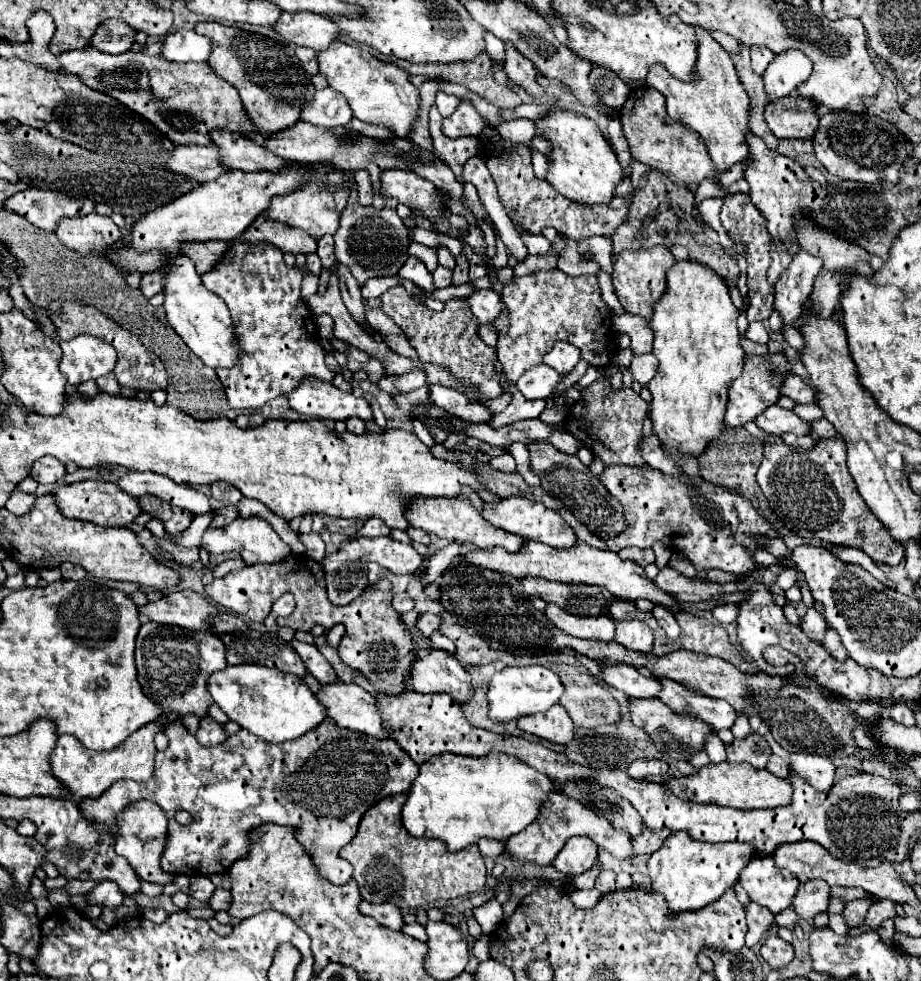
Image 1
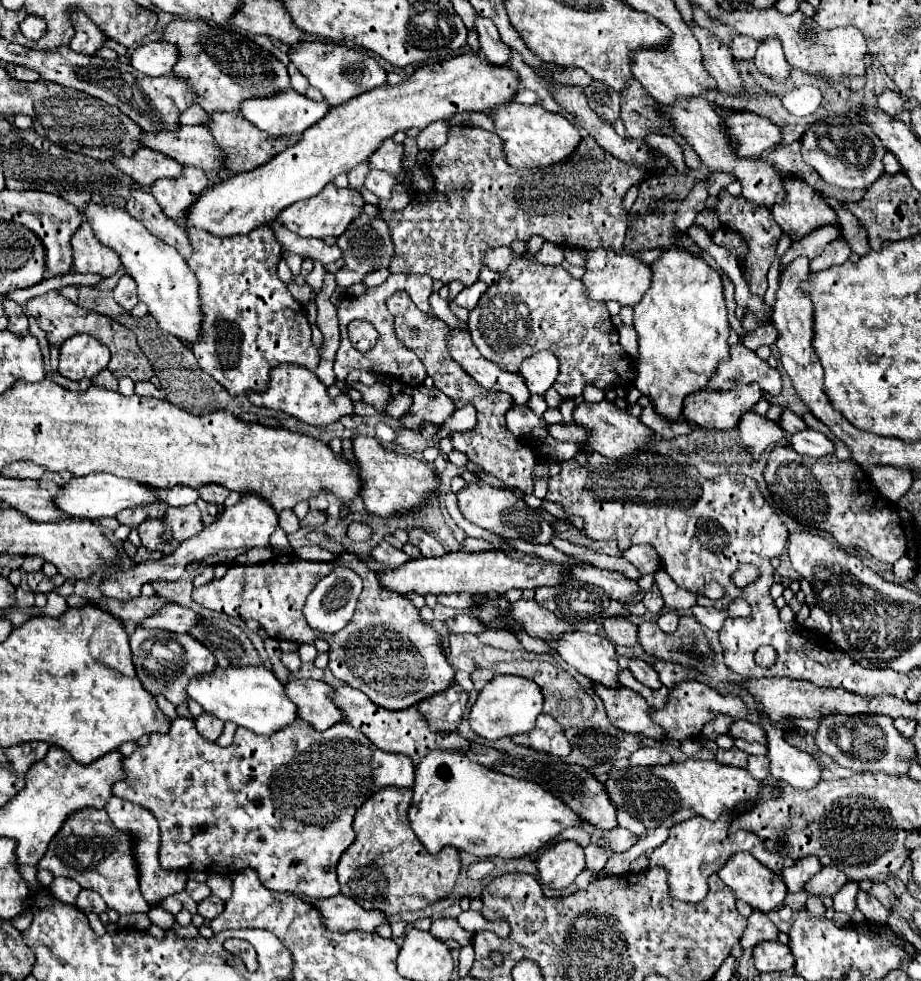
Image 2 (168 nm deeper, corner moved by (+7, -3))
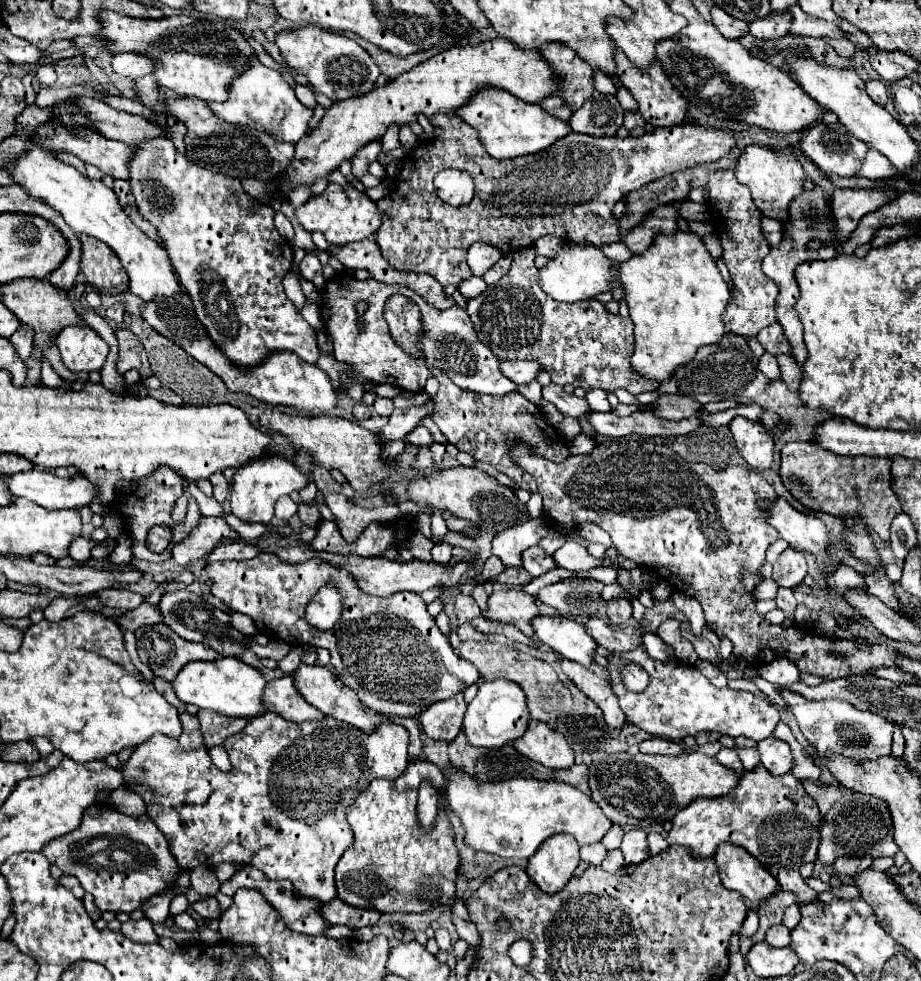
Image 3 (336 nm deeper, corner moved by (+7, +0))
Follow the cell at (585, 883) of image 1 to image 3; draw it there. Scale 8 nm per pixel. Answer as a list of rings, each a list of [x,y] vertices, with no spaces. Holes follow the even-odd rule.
[[[614,824],[614,826],[608,830],[608,834],[604,836],[602,844],[604,844],[608,850],[614,850],[614,848],[620,848],[622,838],[624,838],[624,828],[618,826],[618,824]]]

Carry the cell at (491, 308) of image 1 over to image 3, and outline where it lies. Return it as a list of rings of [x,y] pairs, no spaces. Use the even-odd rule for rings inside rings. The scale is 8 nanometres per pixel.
[[[472,276],[472,278],[464,280],[464,282],[460,282],[460,294],[466,296],[466,298],[474,298],[474,296],[482,294],[484,290],[486,290],[486,282],[482,278],[478,278],[478,276]]]

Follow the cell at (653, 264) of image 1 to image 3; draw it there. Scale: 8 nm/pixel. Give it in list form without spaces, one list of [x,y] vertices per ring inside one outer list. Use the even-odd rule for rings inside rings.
[[[564,242],[556,258],[550,258],[548,264],[538,274],[540,288],[558,302],[578,302],[594,298],[600,292],[608,292],[610,282],[620,284],[618,268],[610,264],[610,260],[602,254],[600,248],[584,242]]]

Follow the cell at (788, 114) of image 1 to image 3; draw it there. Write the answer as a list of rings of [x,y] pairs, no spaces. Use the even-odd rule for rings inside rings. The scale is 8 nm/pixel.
[[[438,112],[430,118],[430,122],[434,128],[442,128],[442,134],[424,144],[418,144],[404,156],[400,172],[396,176],[396,190],[376,202],[378,208],[386,214],[384,224],[376,234],[376,242],[382,250],[382,256],[390,260],[396,270],[426,272],[434,276],[442,286],[458,286],[462,280],[472,276],[466,264],[466,252],[474,242],[486,242],[498,248],[502,254],[530,248],[542,236],[558,236],[568,242],[590,242],[598,248],[610,242],[618,242],[618,220],[612,218],[612,206],[618,200],[622,200],[628,192],[638,190],[658,178],[670,176],[678,170],[686,170],[704,162],[716,162],[718,158],[728,154],[732,146],[736,146],[736,138],[742,138],[742,132],[714,130],[688,122],[670,128],[656,128],[652,134],[628,138],[594,138],[570,132],[542,152],[510,160],[496,160],[484,152],[476,130],[464,124],[458,116]],[[442,168],[458,168],[472,176],[474,198],[470,204],[450,206],[438,198],[432,180]]]

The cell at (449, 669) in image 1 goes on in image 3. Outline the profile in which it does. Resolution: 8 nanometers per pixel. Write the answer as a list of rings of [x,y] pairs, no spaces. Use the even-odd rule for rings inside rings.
[[[456,694],[450,700],[436,702],[432,704],[432,708],[428,708],[420,716],[422,730],[432,740],[452,742],[462,730],[464,712],[466,712],[466,704],[464,704],[462,694]]]

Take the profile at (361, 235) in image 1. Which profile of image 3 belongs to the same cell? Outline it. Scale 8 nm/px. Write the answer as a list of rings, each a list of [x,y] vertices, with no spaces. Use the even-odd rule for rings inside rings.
[[[380,138],[370,140],[364,148],[360,148],[360,152],[356,152],[354,162],[352,162],[352,174],[354,174],[356,178],[364,176],[364,174],[368,172],[368,164],[376,160],[376,156],[378,156],[380,150],[382,150],[382,146],[380,146]]]

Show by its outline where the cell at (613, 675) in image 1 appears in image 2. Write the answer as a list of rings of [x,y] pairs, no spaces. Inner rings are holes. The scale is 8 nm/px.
[[[582,631],[564,633],[558,639],[556,651],[568,665],[590,681],[602,683],[604,687],[620,687],[616,649],[606,637]]]

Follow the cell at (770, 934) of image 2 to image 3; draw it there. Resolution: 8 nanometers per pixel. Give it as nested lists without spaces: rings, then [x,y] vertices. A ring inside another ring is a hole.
[[[782,924],[772,926],[768,930],[768,934],[766,934],[766,942],[770,946],[774,946],[774,948],[784,948],[784,946],[790,944],[790,930],[786,926],[782,926]]]

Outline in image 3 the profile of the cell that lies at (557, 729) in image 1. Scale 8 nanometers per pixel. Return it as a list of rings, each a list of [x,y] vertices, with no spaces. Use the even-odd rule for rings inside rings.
[[[530,720],[524,736],[514,742],[514,748],[546,768],[570,768],[574,764],[574,750],[564,736],[538,720]]]

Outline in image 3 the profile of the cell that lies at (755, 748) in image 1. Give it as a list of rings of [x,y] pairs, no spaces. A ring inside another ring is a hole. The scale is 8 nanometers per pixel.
[[[720,748],[720,752],[716,754],[716,760],[718,760],[722,766],[732,768],[732,770],[734,770],[734,772],[738,772],[738,774],[742,774],[742,772],[744,772],[742,762],[738,760],[738,754],[736,754],[736,750],[734,750],[734,748]]]

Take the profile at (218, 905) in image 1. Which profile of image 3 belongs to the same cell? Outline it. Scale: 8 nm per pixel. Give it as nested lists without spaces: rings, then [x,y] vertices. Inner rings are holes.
[[[204,898],[200,902],[194,902],[192,908],[202,916],[202,918],[210,918],[216,920],[220,916],[220,908],[218,908],[218,900],[216,898]]]

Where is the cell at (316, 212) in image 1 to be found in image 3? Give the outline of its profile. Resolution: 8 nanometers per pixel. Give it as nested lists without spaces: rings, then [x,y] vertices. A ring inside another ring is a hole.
[[[328,184],[328,188],[322,194],[312,196],[308,202],[304,202],[296,210],[296,216],[308,232],[314,230],[322,232],[332,246],[346,246],[350,242],[370,238],[380,230],[384,218],[378,206],[366,196],[366,192],[360,192],[354,186],[340,186],[340,184]]]

